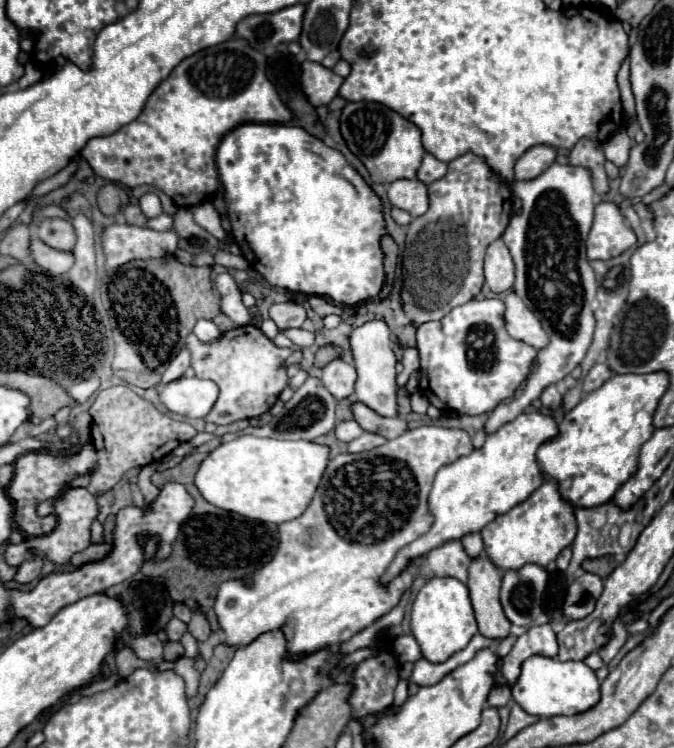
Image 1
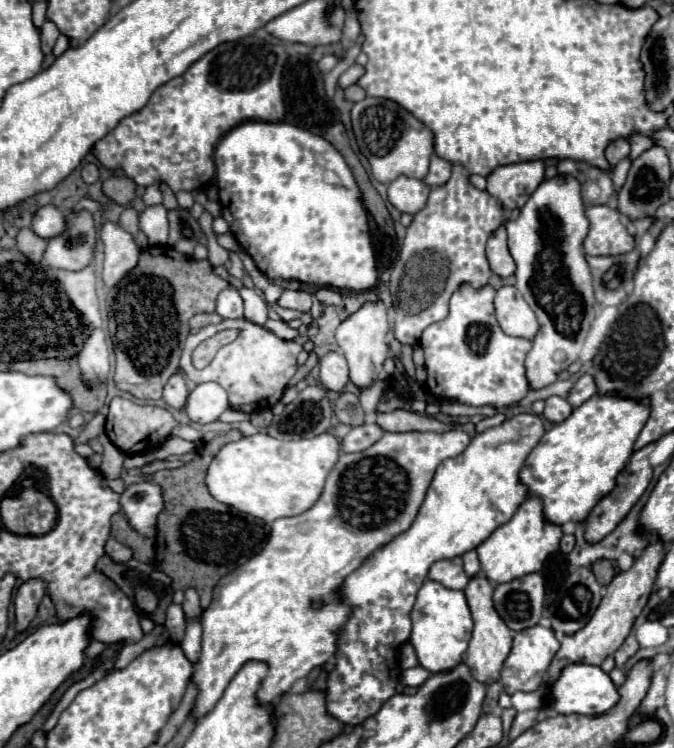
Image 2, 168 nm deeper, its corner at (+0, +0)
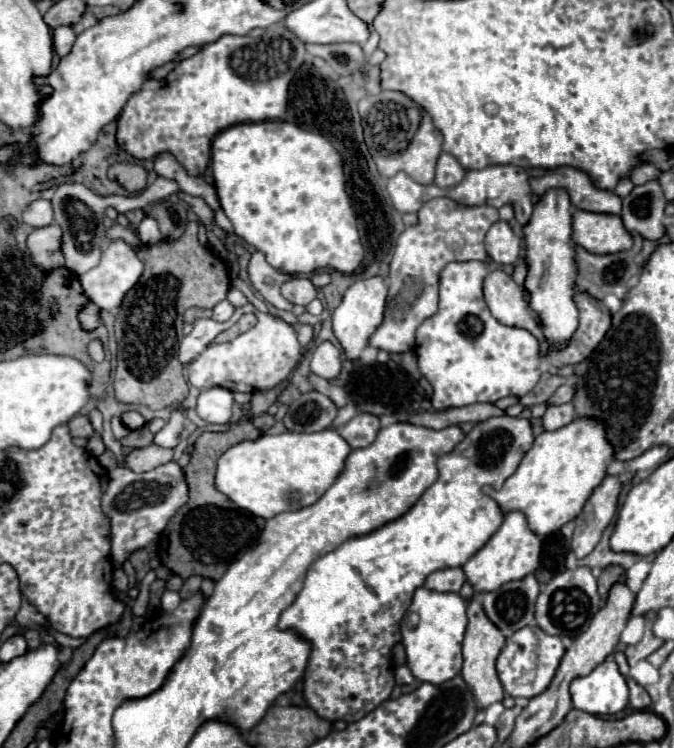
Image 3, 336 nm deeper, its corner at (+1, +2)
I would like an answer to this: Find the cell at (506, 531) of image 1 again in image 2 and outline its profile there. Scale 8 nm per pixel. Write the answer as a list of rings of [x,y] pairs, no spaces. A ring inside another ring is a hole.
[[[528,497],[508,523],[498,527],[482,545],[478,545],[476,553],[480,559],[482,575],[492,583],[508,583],[512,579],[538,573],[548,555],[558,549],[560,539],[562,539],[562,527],[552,525],[544,519],[540,499]]]

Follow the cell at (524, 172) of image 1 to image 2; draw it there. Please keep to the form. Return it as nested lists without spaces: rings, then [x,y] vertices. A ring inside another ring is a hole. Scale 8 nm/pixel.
[[[526,161],[496,167],[486,177],[486,191],[508,209],[520,209],[528,201],[528,195],[536,191],[536,187],[544,179],[544,163],[542,161]]]

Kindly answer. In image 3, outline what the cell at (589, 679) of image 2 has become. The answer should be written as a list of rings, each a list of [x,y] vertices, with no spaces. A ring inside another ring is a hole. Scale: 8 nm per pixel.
[[[613,659],[597,665],[589,675],[571,681],[571,701],[579,711],[593,715],[613,715],[625,709],[629,689]]]

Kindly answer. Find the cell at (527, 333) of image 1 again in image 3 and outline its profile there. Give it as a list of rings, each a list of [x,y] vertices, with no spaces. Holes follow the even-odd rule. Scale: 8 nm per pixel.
[[[501,269],[491,271],[485,277],[483,293],[485,293],[485,301],[487,301],[489,309],[491,309],[491,315],[499,323],[503,323],[507,327],[527,329],[539,341],[540,356],[543,357],[547,354],[547,342],[543,341],[543,333],[541,333],[541,329],[539,329],[529,305],[523,299],[521,287],[513,281],[513,277],[503,273]]]

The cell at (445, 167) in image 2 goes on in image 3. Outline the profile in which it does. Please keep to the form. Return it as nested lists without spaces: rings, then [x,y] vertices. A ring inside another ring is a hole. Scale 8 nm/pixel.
[[[441,153],[437,159],[433,183],[439,187],[455,187],[463,181],[463,177],[465,177],[465,169],[459,165],[459,161],[449,153]]]

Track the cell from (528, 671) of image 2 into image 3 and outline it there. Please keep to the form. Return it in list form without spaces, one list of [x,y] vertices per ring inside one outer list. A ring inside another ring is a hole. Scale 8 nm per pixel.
[[[523,627],[507,637],[507,643],[497,659],[497,673],[503,683],[503,689],[511,697],[535,697],[545,691],[559,667],[559,661],[565,653],[561,637],[549,635],[539,627]]]

